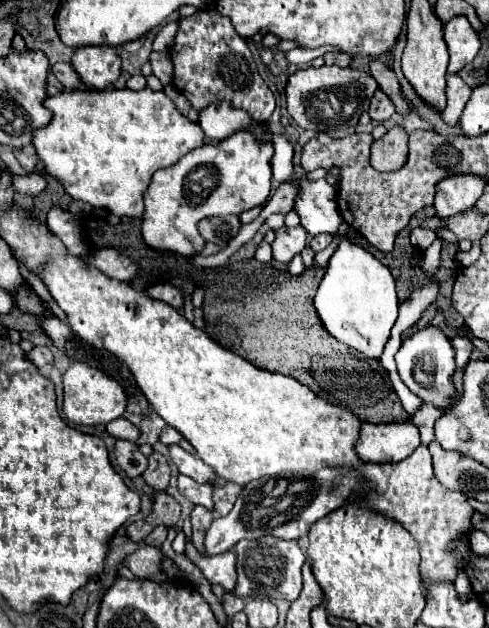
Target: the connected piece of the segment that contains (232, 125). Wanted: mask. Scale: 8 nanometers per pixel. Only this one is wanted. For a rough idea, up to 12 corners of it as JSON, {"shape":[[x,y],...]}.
{"shape":[[228,102],[202,110],[198,124],[212,142],[258,126]]}

